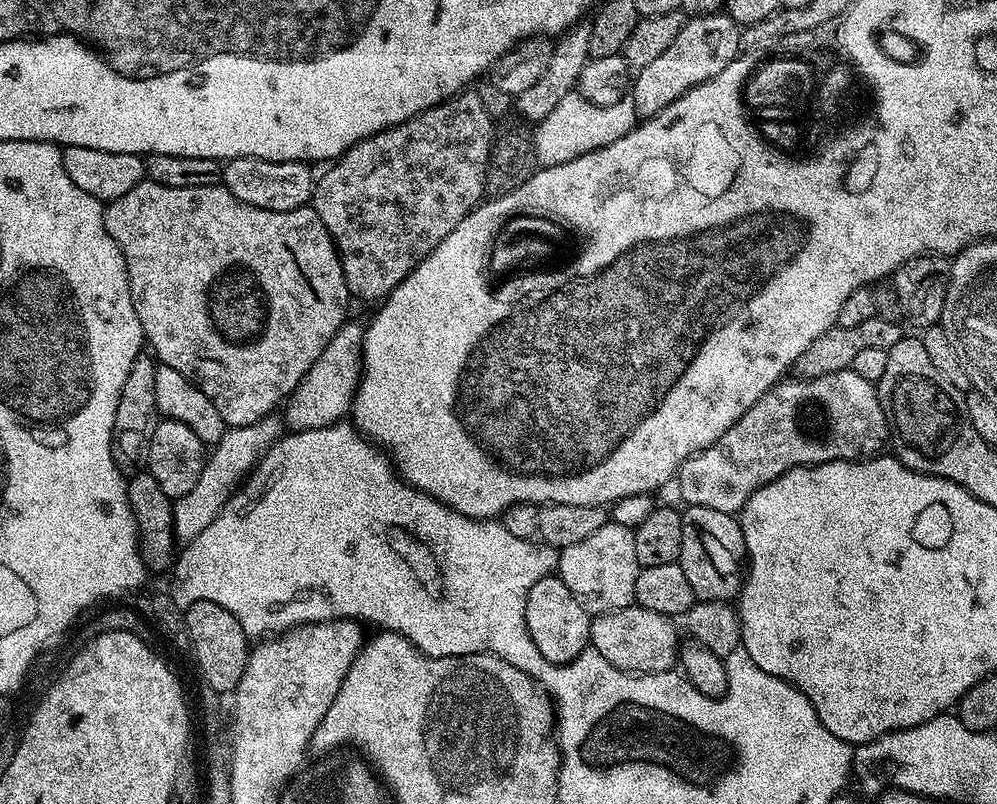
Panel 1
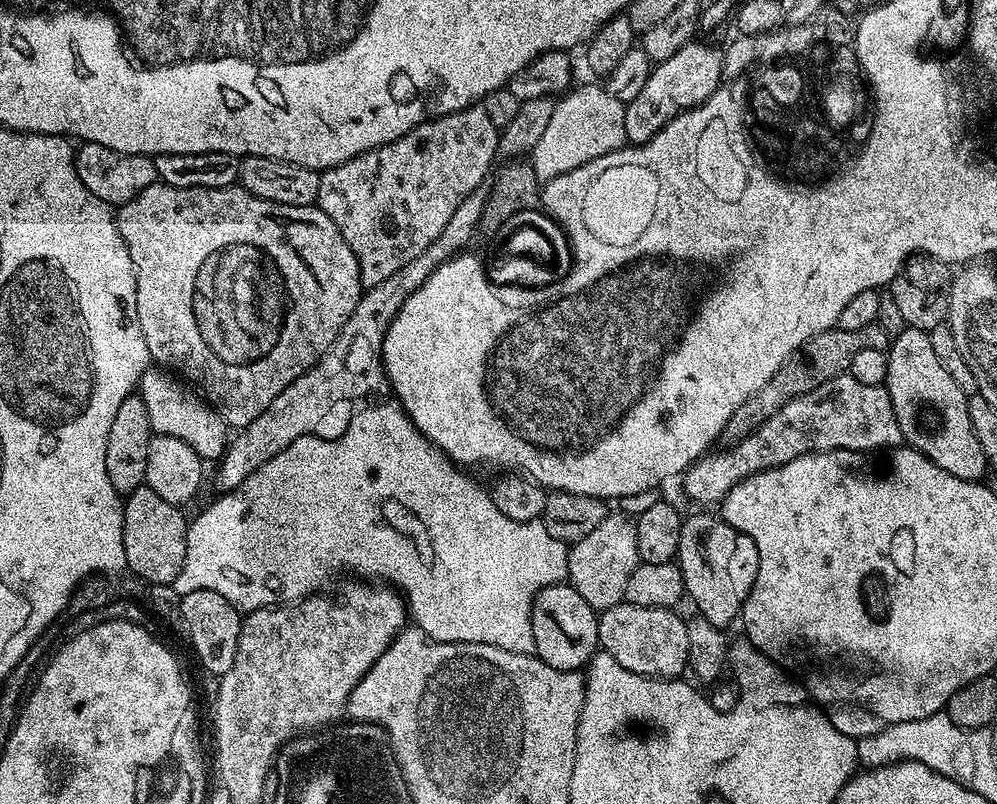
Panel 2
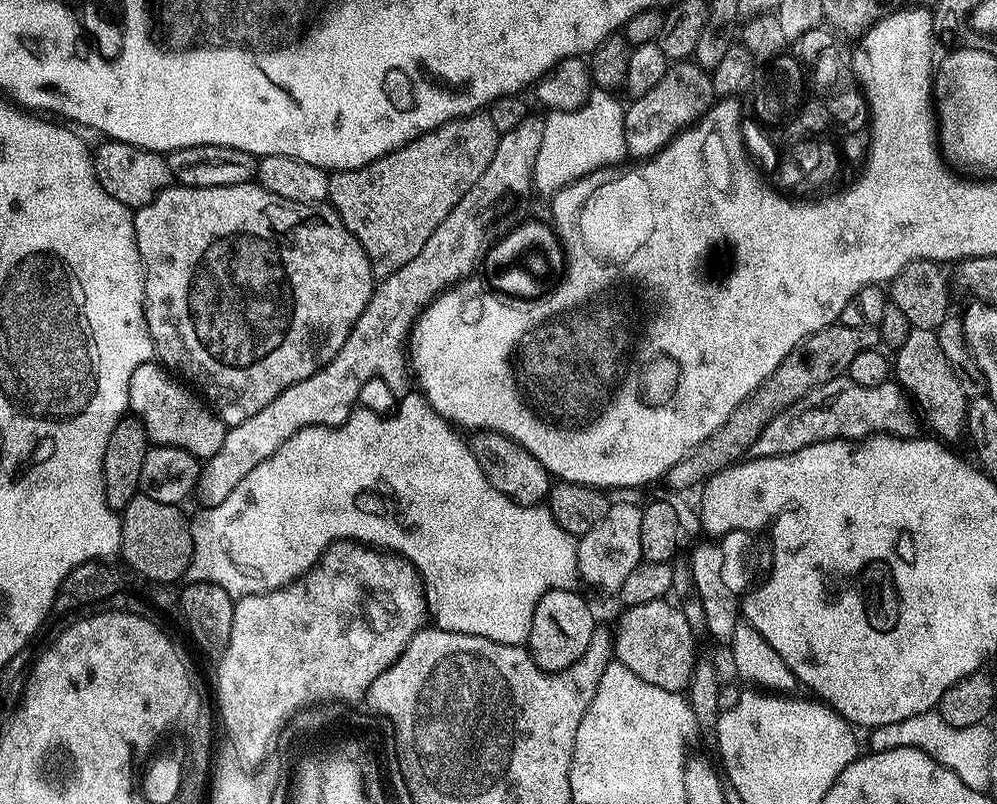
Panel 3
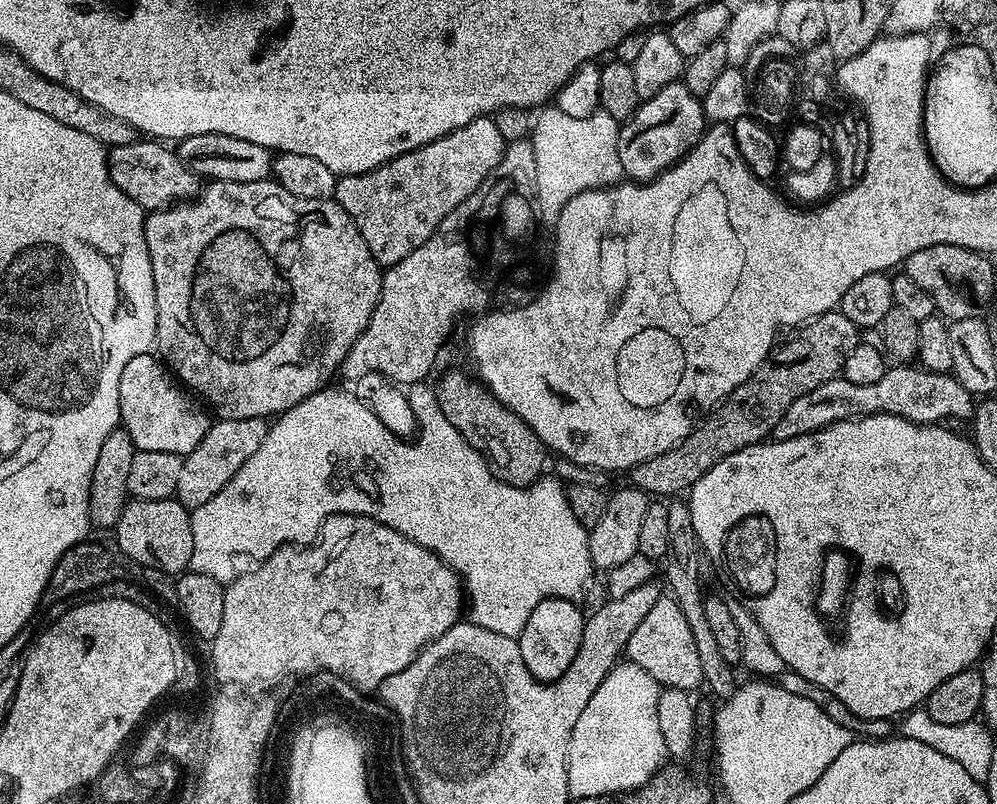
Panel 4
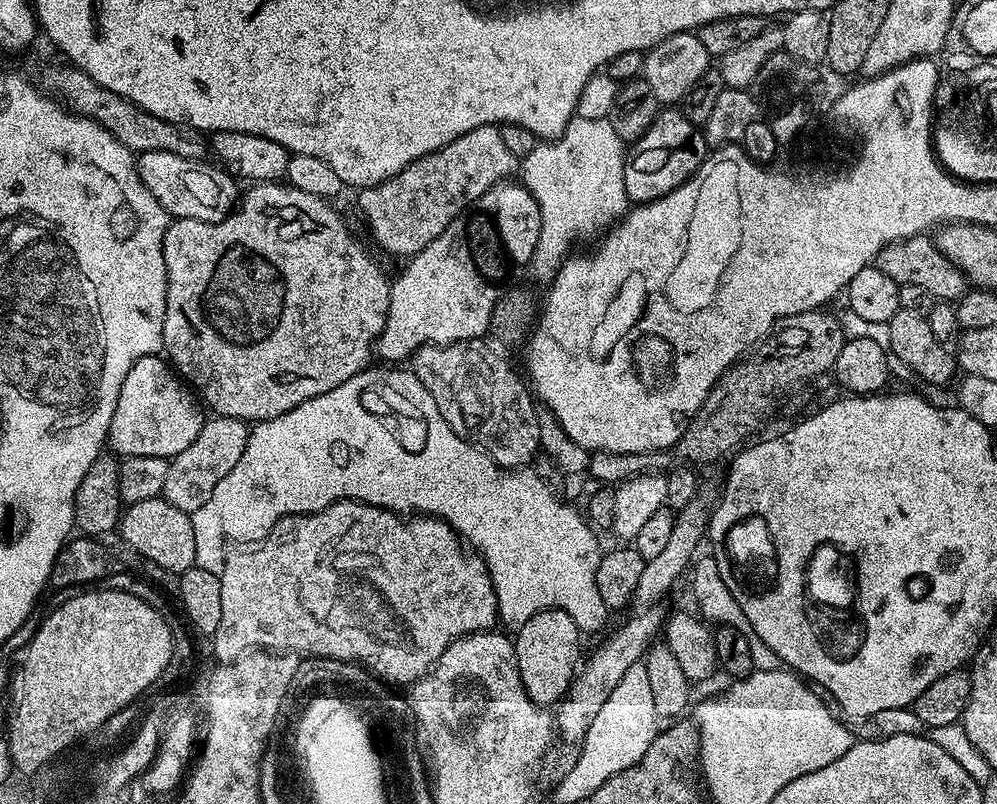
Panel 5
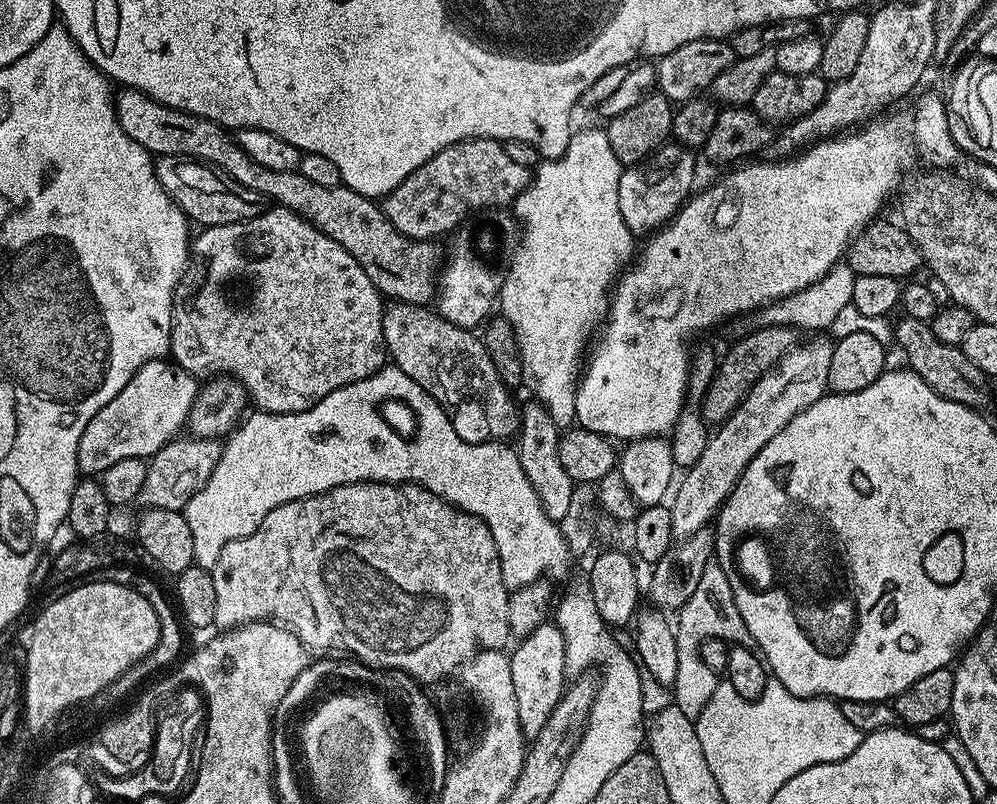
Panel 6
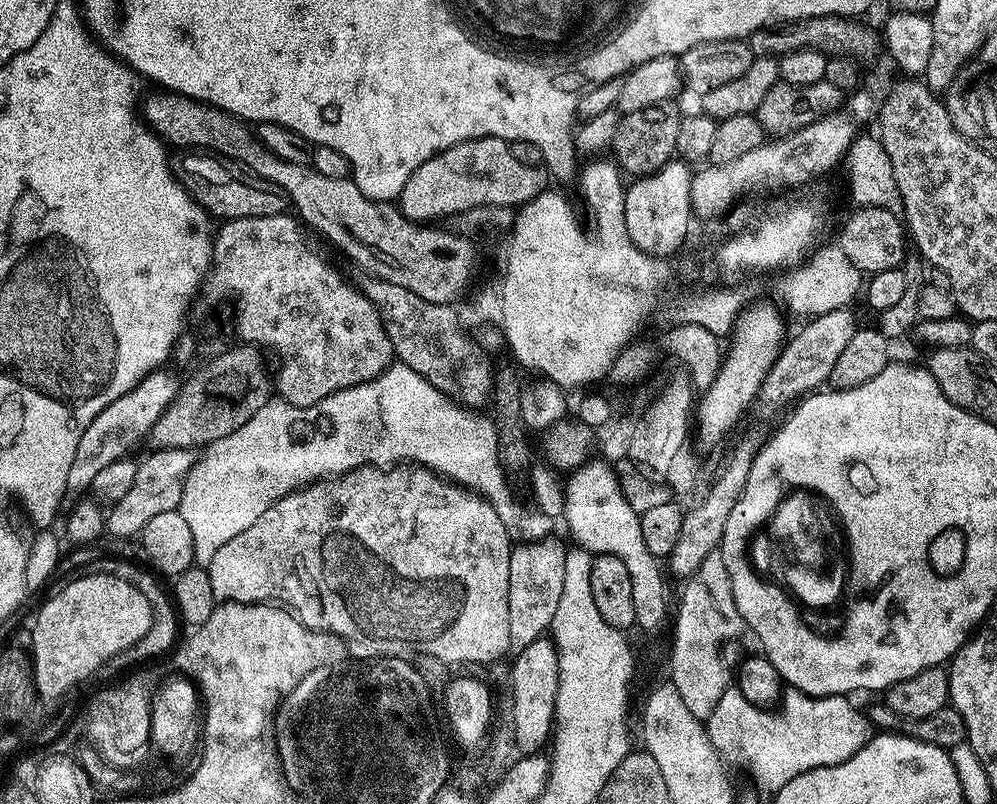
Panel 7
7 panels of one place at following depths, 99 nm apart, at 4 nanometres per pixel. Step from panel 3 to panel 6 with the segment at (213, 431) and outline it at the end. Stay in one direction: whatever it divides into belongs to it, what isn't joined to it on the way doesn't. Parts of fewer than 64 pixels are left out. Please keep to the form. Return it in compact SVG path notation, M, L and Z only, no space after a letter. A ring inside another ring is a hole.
M161 358L144 363L138 371L132 373L130 382L126 384L109 403L106 404L90 420L83 431L78 444L77 469L85 477L92 478L103 473L104 469L114 466L114 462L120 462L125 458L138 457L140 459L151 458L156 452L172 439L175 439L185 427L188 421L190 406L199 391L197 379L190 375L183 367L175 362Z

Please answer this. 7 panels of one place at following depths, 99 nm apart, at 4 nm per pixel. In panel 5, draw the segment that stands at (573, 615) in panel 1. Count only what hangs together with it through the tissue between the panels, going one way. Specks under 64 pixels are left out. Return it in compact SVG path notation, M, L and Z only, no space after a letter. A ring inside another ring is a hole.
M547 608L534 614L534 618L530 618L530 622L515 633L518 674L526 694L533 702L541 706L556 706L564 699L582 660L580 635L582 629L574 618L557 608Z

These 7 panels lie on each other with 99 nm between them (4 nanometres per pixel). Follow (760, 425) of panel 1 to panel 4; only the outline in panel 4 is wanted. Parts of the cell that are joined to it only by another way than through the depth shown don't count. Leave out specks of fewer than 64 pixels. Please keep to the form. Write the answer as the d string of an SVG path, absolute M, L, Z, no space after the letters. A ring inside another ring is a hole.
M919 366L892 367L882 374L882 378L878 378L878 382L870 382L867 386L837 378L818 386L818 390L810 390L810 394L802 394L802 398L798 398L798 402L790 402L790 410L778 418L778 426L774 426L772 436L777 440L798 438L843 420L859 420L861 416L873 416L879 412L901 416L915 424L971 421L977 401L955 376L947 372L929 372L927 368Z

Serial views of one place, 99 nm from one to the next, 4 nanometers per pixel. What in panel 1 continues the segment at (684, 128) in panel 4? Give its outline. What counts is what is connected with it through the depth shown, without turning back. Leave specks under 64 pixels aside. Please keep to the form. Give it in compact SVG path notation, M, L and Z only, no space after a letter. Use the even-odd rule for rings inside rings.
M724 10L696 14L693 20L692 17L685 19L682 30L678 30L678 38L674 38L673 44L660 57L654 58L654 62L650 62L650 66L639 69L631 81L630 98L634 102L637 117L656 116L662 110L666 110L666 106L670 106L670 102L682 98L682 94L686 94L694 86L718 75L735 56L740 55L742 51L740 46L741 31L741 26L736 24Z

